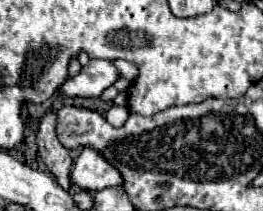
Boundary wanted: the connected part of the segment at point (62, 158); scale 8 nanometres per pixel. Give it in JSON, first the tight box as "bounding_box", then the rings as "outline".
{"bounding_box":[36,111,72,189],"outline":[[[48,111],[38,119],[38,133],[36,133],[36,145],[38,145],[38,157],[44,161],[46,169],[56,177],[58,185],[62,189],[70,189],[70,167],[72,157],[66,147],[56,137],[56,113]]]}

